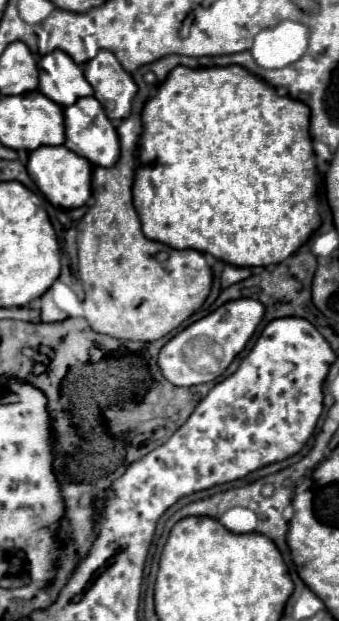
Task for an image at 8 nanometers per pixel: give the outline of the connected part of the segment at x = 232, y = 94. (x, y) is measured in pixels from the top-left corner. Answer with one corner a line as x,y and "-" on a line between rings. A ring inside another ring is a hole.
177,66
171,70
167,80
161,84
159,92
145,104
143,112
143,134
141,134
141,146
139,146
139,166
135,172
133,182
133,204
141,220
143,234
149,240
167,244
177,250
199,250
209,252
217,260
229,262
233,266
269,266
279,264
285,258
289,258
293,252
299,250
299,246
319,230
321,218
317,210
317,166
315,166
315,152
311,146
311,134
309,134
309,108
293,100
289,96
279,96
273,86
269,86
259,76
247,72
243,66
213,66
213,68
187,68

